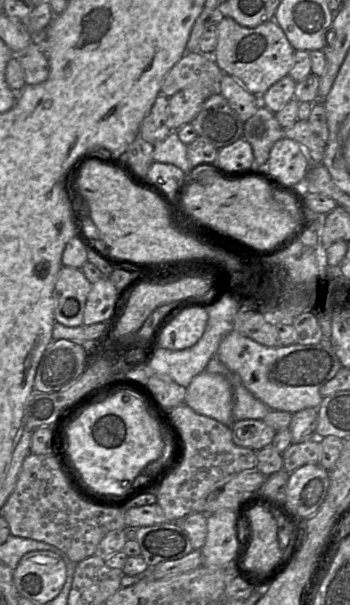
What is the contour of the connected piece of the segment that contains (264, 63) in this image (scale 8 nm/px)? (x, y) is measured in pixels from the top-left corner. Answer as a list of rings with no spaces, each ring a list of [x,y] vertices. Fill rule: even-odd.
[[[225,16],[218,22],[214,61],[224,74],[235,78],[247,91],[256,96],[262,96],[273,84],[289,75],[294,64],[294,53],[294,48],[274,20],[253,28],[241,26]]]

